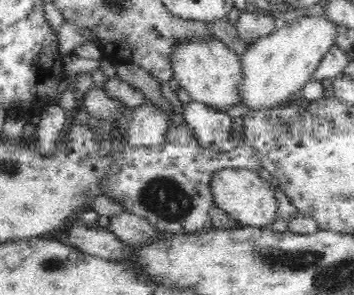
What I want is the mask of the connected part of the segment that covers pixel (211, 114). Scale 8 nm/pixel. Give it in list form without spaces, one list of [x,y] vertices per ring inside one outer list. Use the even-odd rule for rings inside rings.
[[[191,100],[184,105],[181,114],[201,145],[224,143],[234,137],[234,119],[225,112],[213,110],[204,103]]]

